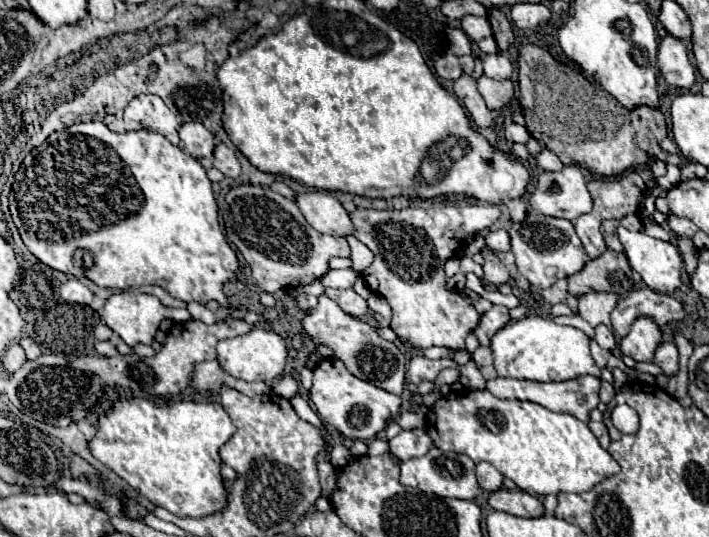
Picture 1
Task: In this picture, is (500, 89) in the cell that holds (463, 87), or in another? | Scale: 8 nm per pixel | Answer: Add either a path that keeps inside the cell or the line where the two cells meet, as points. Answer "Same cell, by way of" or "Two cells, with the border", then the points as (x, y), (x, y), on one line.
Two cells, with the border (483, 75), (477, 79), (477, 89), (478, 92), (480, 92), (480, 94), (482, 95), (482, 98), (484, 99), (486, 106), (493, 113)

